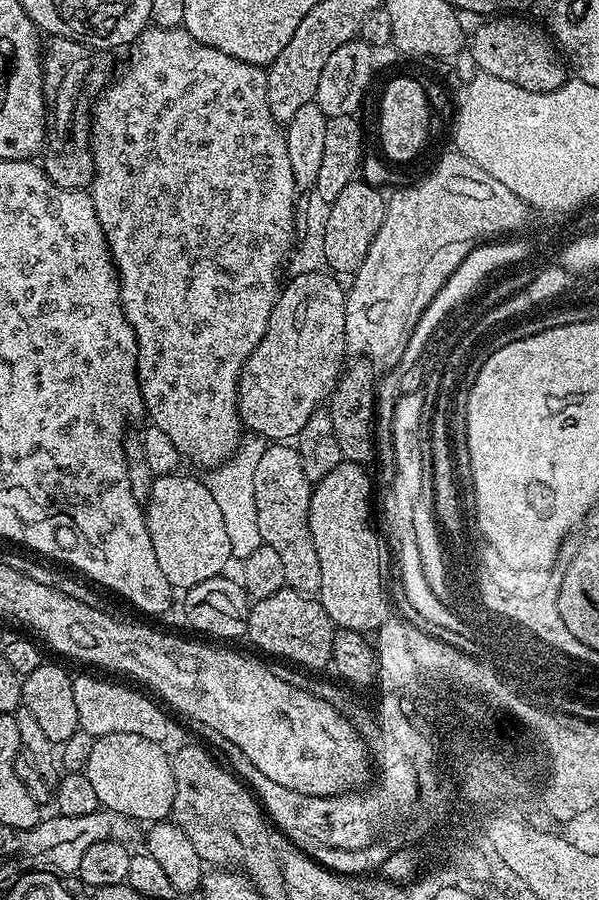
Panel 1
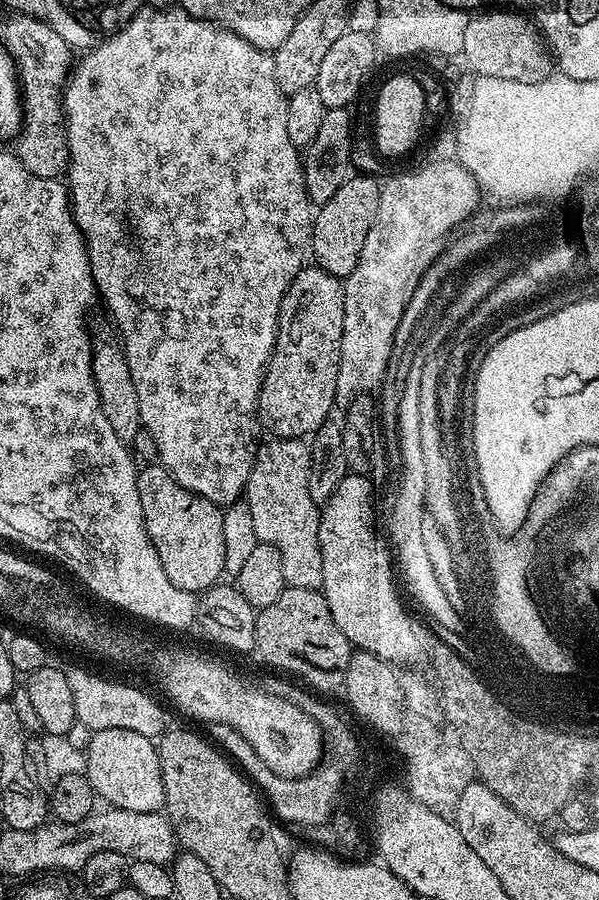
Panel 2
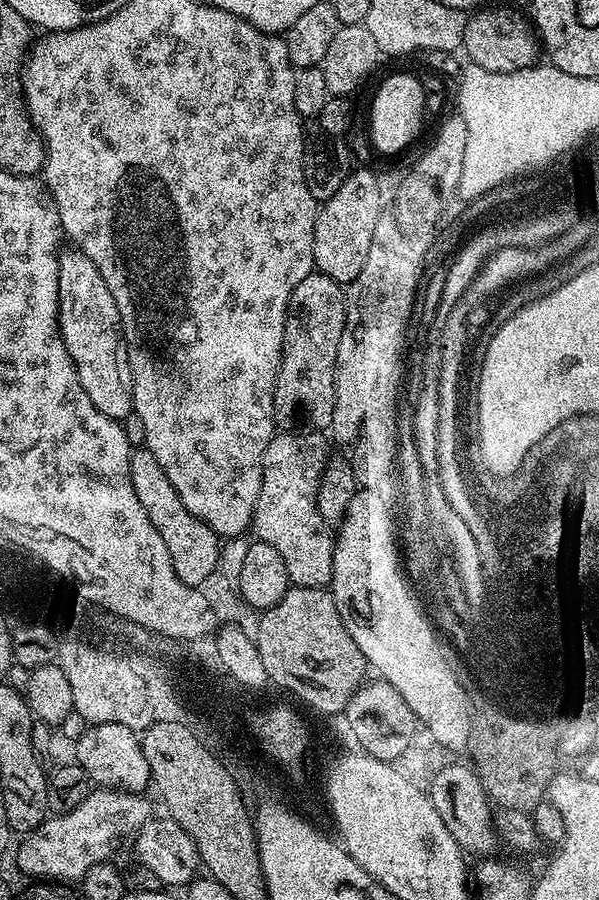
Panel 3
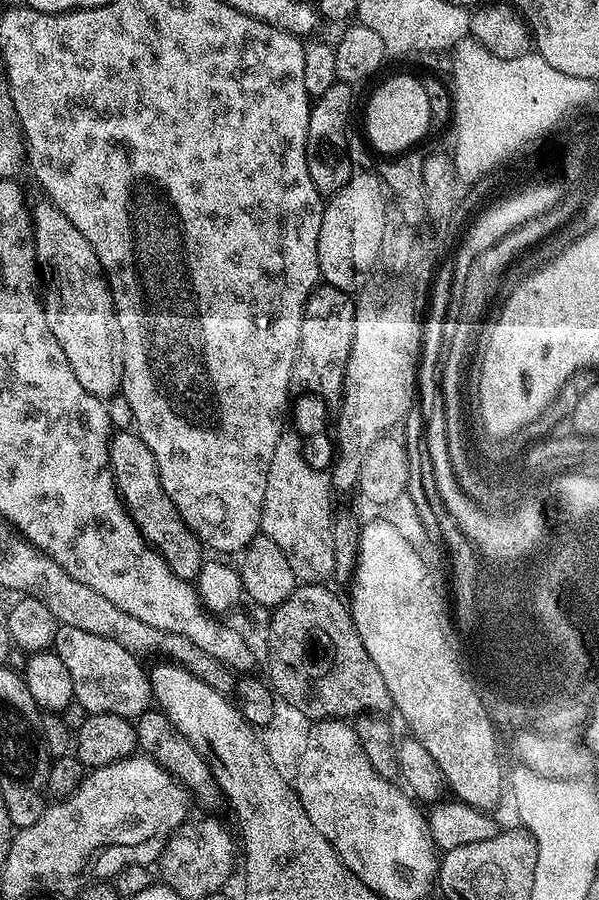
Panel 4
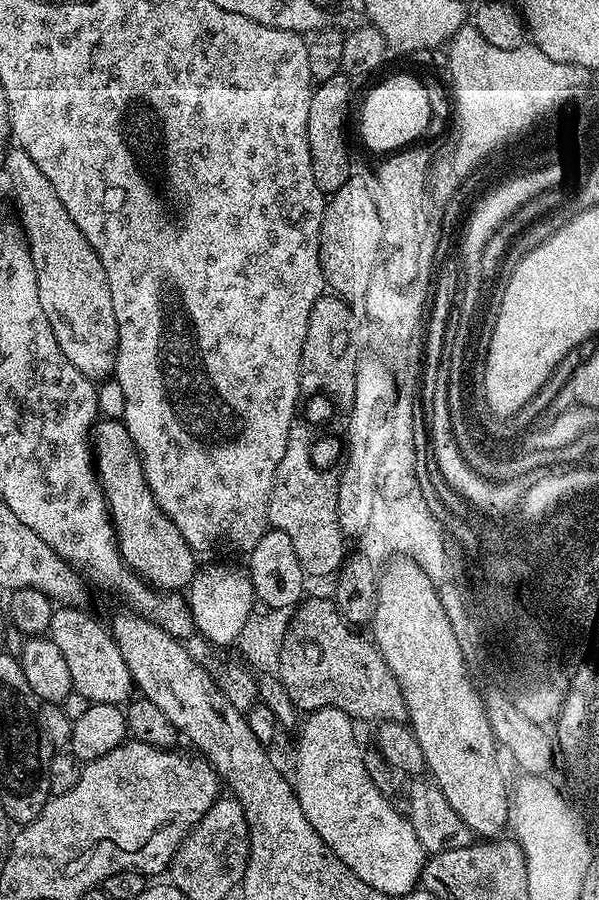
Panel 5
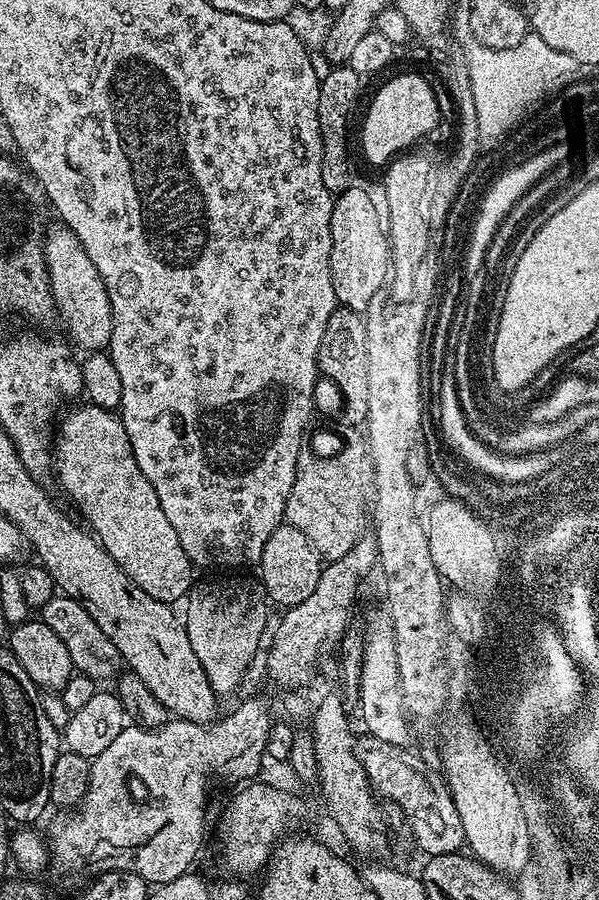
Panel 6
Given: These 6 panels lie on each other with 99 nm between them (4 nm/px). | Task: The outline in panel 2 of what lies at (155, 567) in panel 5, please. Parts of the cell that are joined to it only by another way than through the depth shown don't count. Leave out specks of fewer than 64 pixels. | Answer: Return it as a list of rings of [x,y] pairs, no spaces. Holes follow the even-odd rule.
[[[148,462],[137,471],[138,498],[142,498],[142,518],[146,534],[166,570],[166,578],[178,586],[178,590],[204,594],[225,575],[226,542],[222,535],[224,514],[221,505],[210,502],[190,490],[186,490],[159,462]]]

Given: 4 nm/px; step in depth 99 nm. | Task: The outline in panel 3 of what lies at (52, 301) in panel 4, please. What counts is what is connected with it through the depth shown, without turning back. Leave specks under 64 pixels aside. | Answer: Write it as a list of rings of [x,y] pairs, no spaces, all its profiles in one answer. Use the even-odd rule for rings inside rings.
[[[65,247],[58,259],[60,333],[74,362],[78,382],[82,382],[82,390],[86,390],[90,402],[94,402],[102,414],[122,422],[132,412],[134,378],[130,374],[124,327],[118,306],[114,306],[114,294],[110,294],[110,286],[106,286],[102,274],[98,274],[98,266],[94,266],[79,248]]]

